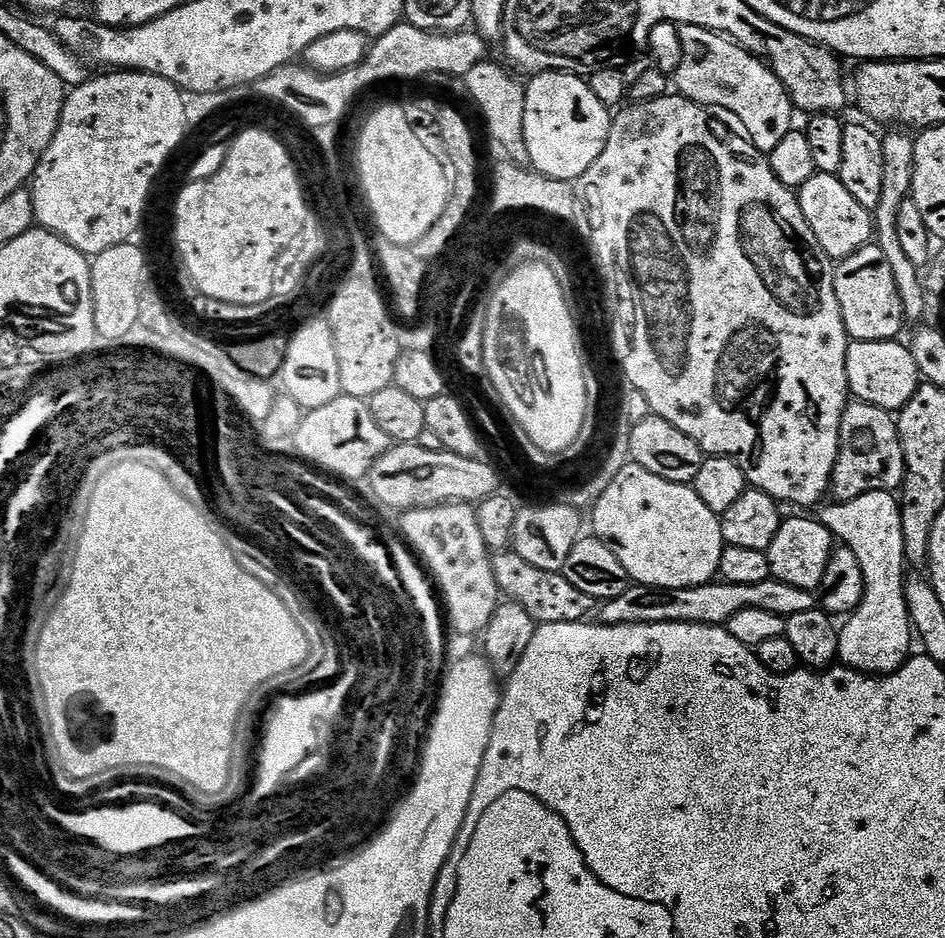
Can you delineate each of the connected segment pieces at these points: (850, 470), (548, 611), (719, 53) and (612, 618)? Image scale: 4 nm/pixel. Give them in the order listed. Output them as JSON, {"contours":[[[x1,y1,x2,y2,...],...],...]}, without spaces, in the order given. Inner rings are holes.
{"contours":[[[861,400,849,403,842,414,840,449,832,471,831,495,841,501,871,492,895,493,903,482,904,455,893,413]],[[500,550,493,555,494,578,498,578,501,593,509,601,518,603,536,620,537,625,557,624,558,622,583,621,594,612,594,601,590,594,582,594,563,574,547,572,530,566,521,559,516,559,508,550]],[[693,24,683,25,680,37,682,62,674,74,675,91,709,110,725,108,730,115,740,119,739,127,759,152,772,152,774,146,778,146,778,142,793,131,794,105,771,67,760,57,747,52,735,40]],[[775,578,757,582,754,586,713,582,693,588,651,588,645,584,633,583,626,594,618,594,618,598,605,600,599,605,598,620,601,624,656,624,660,620,686,620,724,626,728,619,738,614,738,610,747,608,770,610,772,614,787,618,802,614,802,610,814,610,817,607,818,596,813,589,799,588]]]}

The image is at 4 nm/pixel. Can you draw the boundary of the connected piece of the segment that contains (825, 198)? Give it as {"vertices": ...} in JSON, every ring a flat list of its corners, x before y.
{"vertices":[[817,172,810,178,810,182,798,189,798,199,806,222,810,222,810,230,814,230,814,238,818,238,822,250,826,250,833,262,845,260,873,239,873,213,862,206,862,202,858,202,858,198,854,198,846,186,842,186,839,175]]}

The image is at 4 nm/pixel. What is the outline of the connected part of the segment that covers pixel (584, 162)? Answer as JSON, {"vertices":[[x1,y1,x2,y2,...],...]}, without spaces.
{"vertices":[[537,72,525,87,524,132,526,147,530,154,529,165,543,176,555,180,579,181,594,166,598,154,606,146,610,134,613,113,590,90,587,79,574,72]]}

